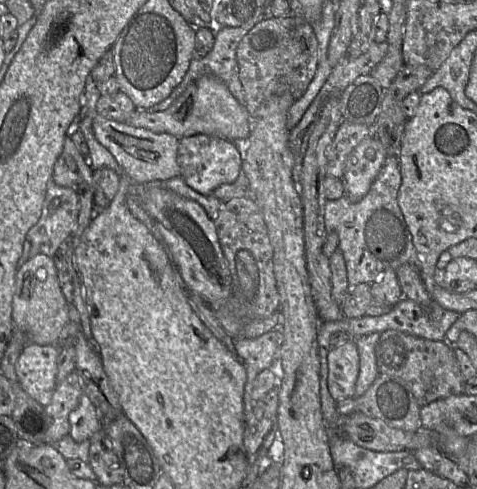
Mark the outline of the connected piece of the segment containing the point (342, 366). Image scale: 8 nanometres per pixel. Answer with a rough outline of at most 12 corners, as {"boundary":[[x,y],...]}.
{"boundary":[[354,339],[327,355],[327,387],[337,403],[355,395]]}

